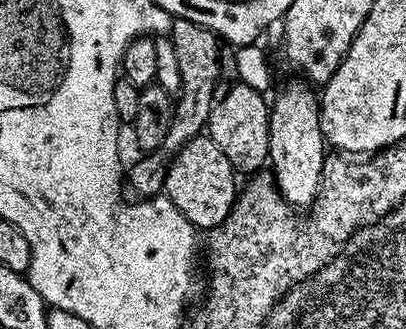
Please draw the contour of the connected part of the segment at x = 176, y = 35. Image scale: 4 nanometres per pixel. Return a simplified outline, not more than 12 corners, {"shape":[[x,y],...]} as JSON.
{"shape":[[173,18],[182,76],[160,150],[127,168],[137,200],[159,196],[168,166],[201,138],[218,98],[221,40]]}

